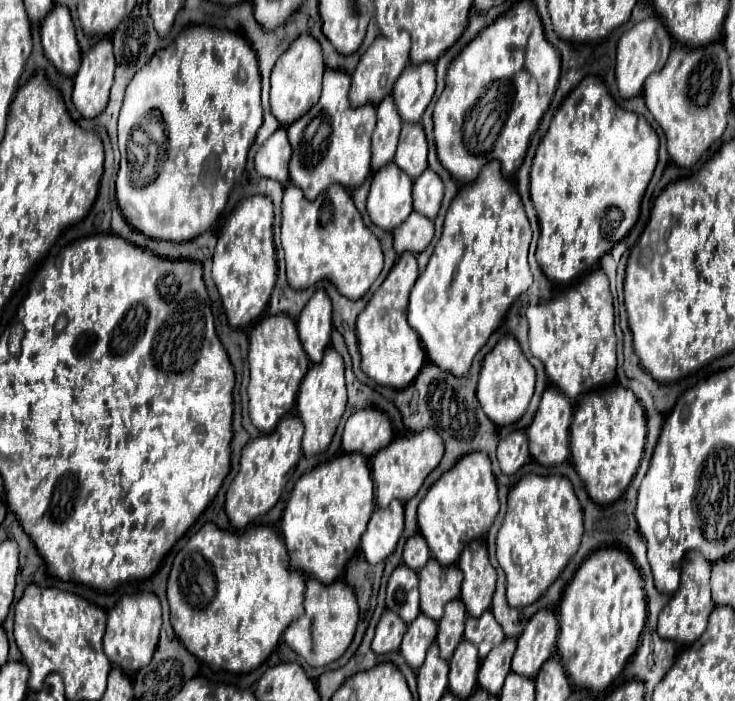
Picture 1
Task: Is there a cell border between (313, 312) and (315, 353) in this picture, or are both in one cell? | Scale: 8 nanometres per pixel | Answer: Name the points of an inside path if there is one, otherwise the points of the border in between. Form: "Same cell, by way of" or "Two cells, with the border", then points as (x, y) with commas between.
Same cell, by way of (315, 333), (310, 348)

